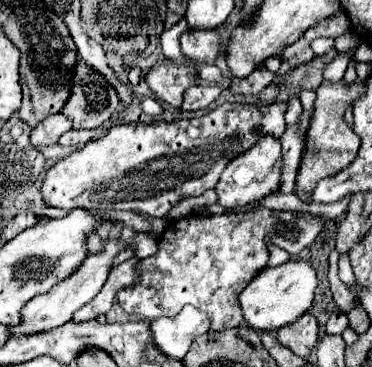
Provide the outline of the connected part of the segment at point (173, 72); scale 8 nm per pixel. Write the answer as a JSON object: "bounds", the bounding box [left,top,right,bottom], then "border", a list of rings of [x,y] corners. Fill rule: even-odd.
{"bounds":[146,61,194,107],"border":[[[166,61],[164,65],[158,65],[146,75],[146,81],[150,89],[156,93],[156,97],[172,107],[182,105],[182,93],[194,85],[194,69],[192,67],[178,67],[172,61]]]}

